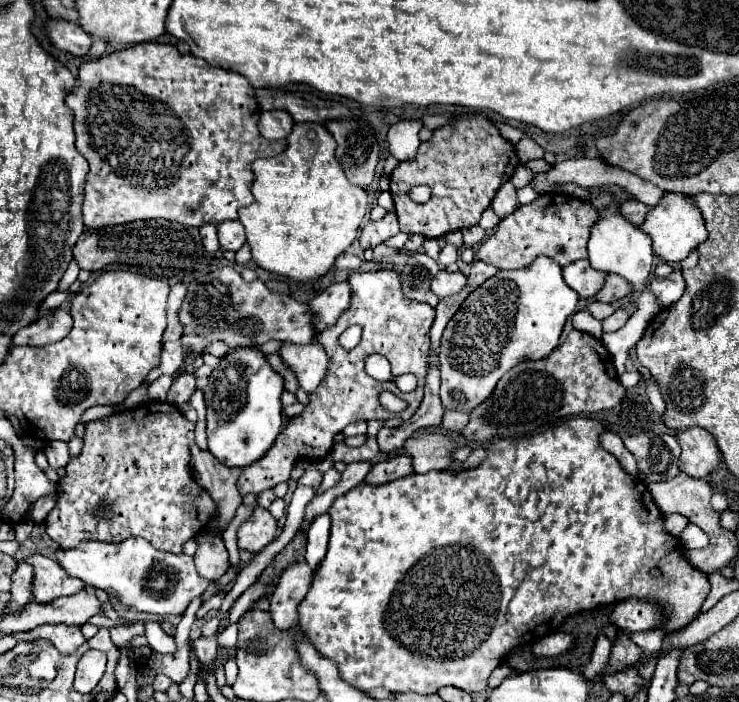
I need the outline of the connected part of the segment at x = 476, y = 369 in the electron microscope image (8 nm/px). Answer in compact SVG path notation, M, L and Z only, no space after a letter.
M537 257L529 267L517 271L499 271L481 283L447 323L439 345L441 401L447 409L469 409L483 403L495 389L497 381L515 365L529 359L545 359L559 345L561 331L569 315L575 313L579 295L563 281L561 267L549 257Z

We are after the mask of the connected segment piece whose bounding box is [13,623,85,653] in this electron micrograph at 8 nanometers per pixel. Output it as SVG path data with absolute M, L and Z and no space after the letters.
M39 625L25 633L13 633L17 641L35 641L35 639L49 639L61 653L73 653L77 647L85 643L85 637L79 627L75 625Z

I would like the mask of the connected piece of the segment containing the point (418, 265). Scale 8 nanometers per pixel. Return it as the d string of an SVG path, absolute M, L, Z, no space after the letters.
M411 253L405 267L401 269L401 289L407 299L419 301L419 303L429 303L431 307L437 305L435 293L431 293L431 279L439 271L437 263L427 257L425 253Z

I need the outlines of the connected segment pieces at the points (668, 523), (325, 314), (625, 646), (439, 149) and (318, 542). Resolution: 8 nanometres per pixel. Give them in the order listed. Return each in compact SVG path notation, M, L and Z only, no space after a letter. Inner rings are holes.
M667 515L665 517L665 531L671 535L679 535L687 527L687 517L683 515Z
M345 281L345 283L329 285L323 293L319 293L315 299L309 301L309 305L315 313L317 333L323 331L327 325L333 325L337 321L339 313L343 313L343 309L347 309L349 297L351 297L351 287Z
M619 633L609 655L609 669L623 671L625 667L635 667L641 661L643 661L643 651L635 643L631 643L627 633Z
M469 115L459 117L453 125L445 125L441 129L435 129L433 137L419 145L415 161L399 163L395 171L391 173L391 195L395 201L395 213L401 225L401 231L405 233L419 233L429 239L439 239L445 233L457 231L457 229L469 229L479 223L481 213L491 205L491 199L495 197L497 189L507 183L517 169L519 159L515 153L515 147L505 141L497 127L481 115ZM415 185L429 185L431 187L431 199L427 203L413 203L409 199L409 189Z
M317 517L307 531L307 551L305 551L305 561L311 569L317 569L317 565L323 561L323 555L327 551L327 541L329 541L329 517Z

